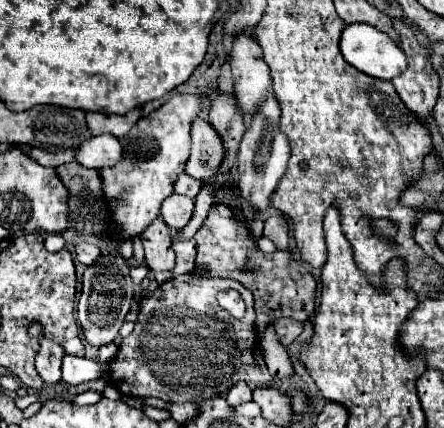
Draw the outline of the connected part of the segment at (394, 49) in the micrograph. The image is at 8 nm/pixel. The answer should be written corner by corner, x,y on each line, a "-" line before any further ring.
350,23
344,27
342,39
340,39
340,51
350,65
354,65
358,71
372,75
372,77
392,79
392,77
404,73
408,67
406,53
386,33
378,31
376,27
366,25
366,23

